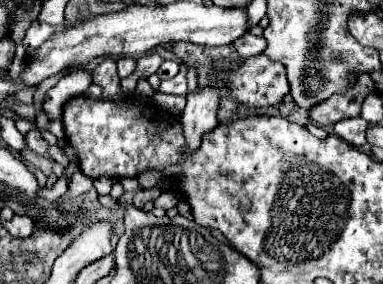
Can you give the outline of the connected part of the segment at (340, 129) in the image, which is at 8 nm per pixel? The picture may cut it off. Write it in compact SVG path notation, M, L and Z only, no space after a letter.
M353 117L353 119L341 119L339 123L333 125L335 135L339 135L343 141L361 147L365 145L365 131L367 131L367 121L361 117Z

